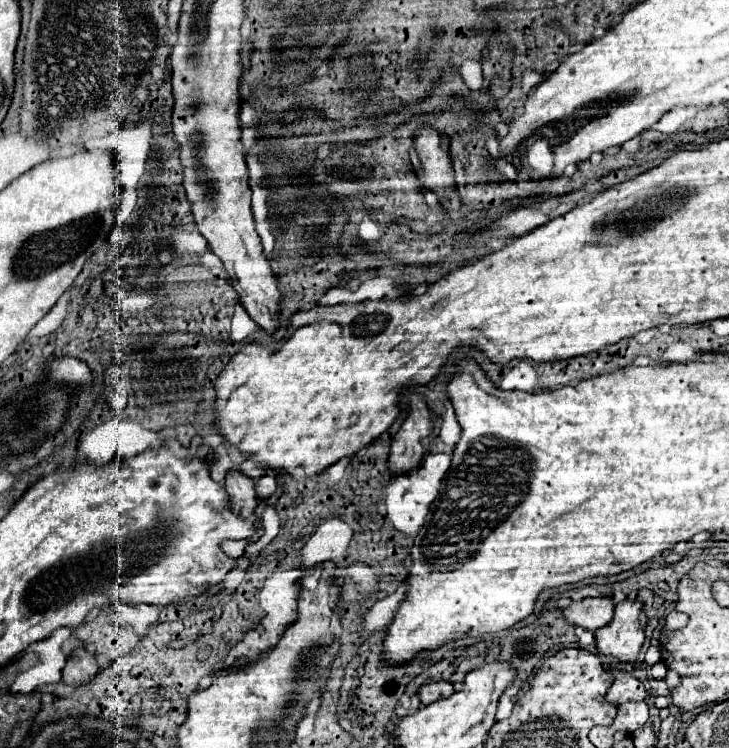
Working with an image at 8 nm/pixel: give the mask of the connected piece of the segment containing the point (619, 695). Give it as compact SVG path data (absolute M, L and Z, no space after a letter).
M628 677L622 681L616 679L604 697L604 701L612 705L622 705L628 701L644 701L644 699L646 699L646 689L636 677Z

